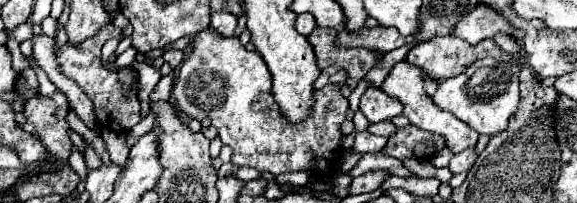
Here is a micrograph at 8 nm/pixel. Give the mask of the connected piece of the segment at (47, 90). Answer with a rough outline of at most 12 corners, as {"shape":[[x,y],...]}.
{"shape":[[34,57],[32,68],[38,79],[39,93],[51,96],[58,89],[38,66]]}

